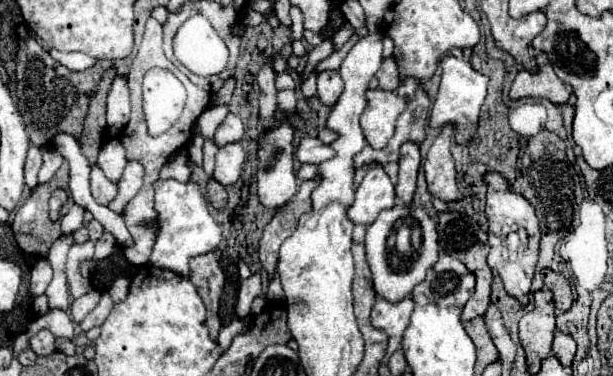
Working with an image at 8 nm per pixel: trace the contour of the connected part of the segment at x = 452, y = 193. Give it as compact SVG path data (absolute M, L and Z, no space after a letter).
M450 124L444 126L440 136L430 146L424 162L428 192L440 198L442 202L454 202L462 198L462 194L456 188L456 168L450 154L452 134L454 134L454 128Z

